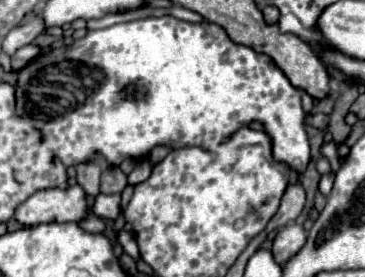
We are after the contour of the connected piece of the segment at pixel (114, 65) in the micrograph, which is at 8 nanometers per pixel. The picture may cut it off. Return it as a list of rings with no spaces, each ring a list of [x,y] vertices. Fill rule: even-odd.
[[[160,16],[160,18],[144,18],[144,20],[132,20],[132,22],[122,22],[122,24],[114,24],[110,28],[102,28],[102,30],[90,30],[84,38],[76,40],[70,46],[64,48],[54,48],[48,52],[42,52],[38,58],[34,58],[28,66],[24,66],[18,72],[18,86],[16,86],[16,112],[18,116],[32,128],[38,128],[48,142],[48,148],[54,150],[58,154],[58,158],[62,160],[64,166],[70,164],[78,164],[84,160],[92,160],[96,158],[102,164],[112,164],[118,166],[124,158],[142,158],[146,156],[156,144],[168,144],[172,148],[182,148],[182,146],[200,146],[200,148],[212,148],[214,142],[226,142],[230,140],[230,136],[242,128],[244,124],[250,122],[260,122],[264,124],[264,132],[270,136],[272,140],[272,154],[278,162],[288,164],[290,168],[294,168],[296,172],[302,172],[310,160],[310,144],[308,144],[308,136],[306,136],[306,124],[304,124],[304,110],[300,104],[300,90],[296,90],[288,78],[284,76],[284,72],[274,64],[274,60],[270,60],[270,56],[266,54],[258,54],[254,52],[250,46],[244,44],[236,44],[228,38],[228,34],[212,22],[200,22],[200,24],[192,24],[192,22],[184,22],[172,16]]]

